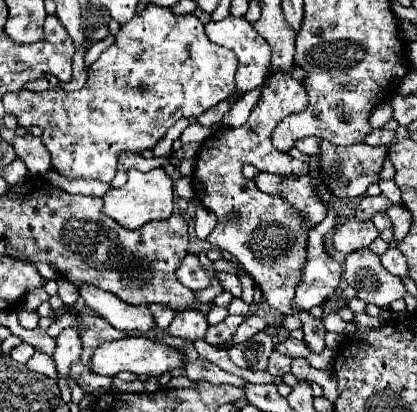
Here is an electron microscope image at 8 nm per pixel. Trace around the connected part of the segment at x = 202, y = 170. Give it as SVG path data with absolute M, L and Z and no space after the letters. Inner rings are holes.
M270 75L268 83L262 87L260 99L254 105L246 125L236 129L222 127L202 143L196 171L194 171L194 187L200 203L218 217L218 225L214 227L208 241L222 251L232 253L240 261L240 265L260 285L264 299L270 307L274 307L282 315L300 317L304 321L304 341L308 349L312 353L320 353L324 351L324 333L326 333L322 319L310 317L308 311L302 311L302 313L292 311L294 291L300 283L300 271L306 263L308 229L304 227L304 221L300 219L300 215L296 215L292 205L288 205L284 199L264 195L254 185L254 181L242 175L244 163L252 163L256 169L262 169L266 173L276 173L276 175L308 173L306 163L292 159L288 153L276 151L270 141L274 127L286 115L304 111L306 105L308 105L306 91L298 79L290 75ZM224 209L230 209L226 213L236 213L236 219L234 221L224 219Z

